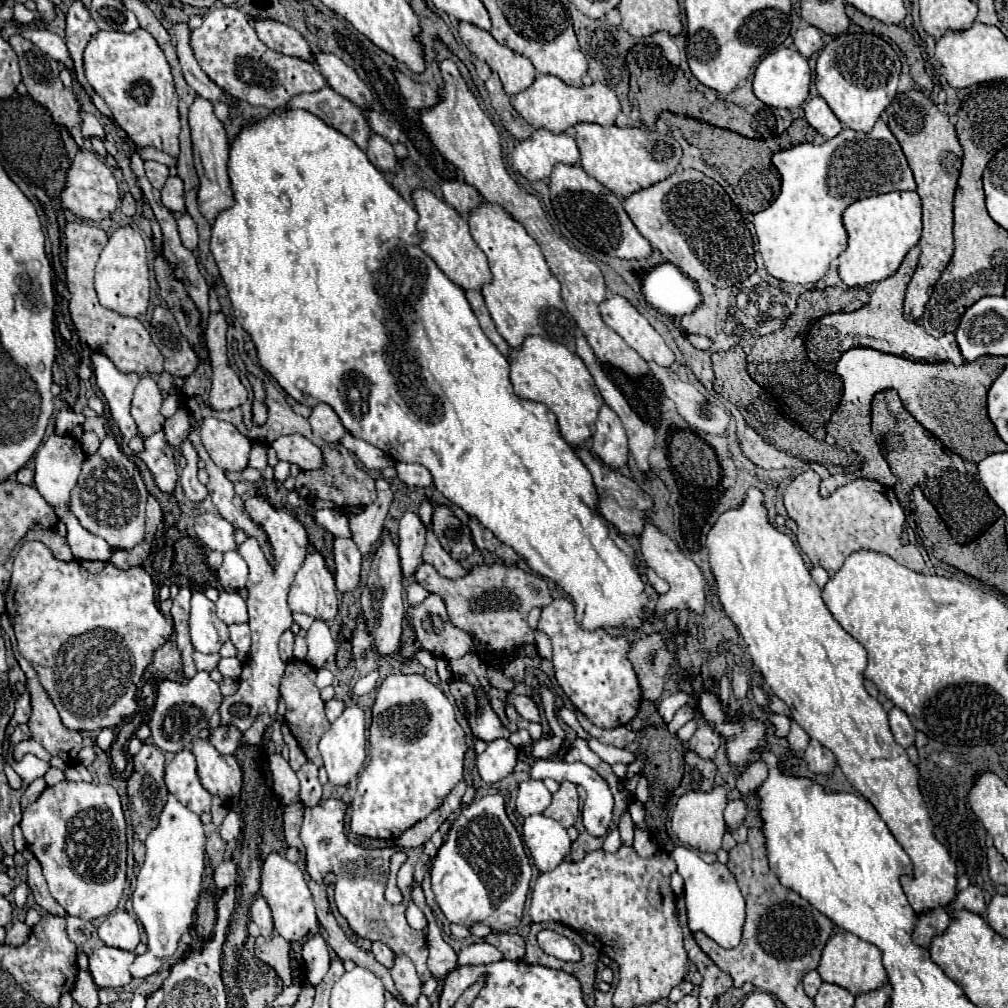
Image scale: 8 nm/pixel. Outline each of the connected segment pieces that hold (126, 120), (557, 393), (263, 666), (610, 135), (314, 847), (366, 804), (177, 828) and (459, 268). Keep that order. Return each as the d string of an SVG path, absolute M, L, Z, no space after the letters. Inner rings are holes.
M137 28L131 34L97 32L97 36L93 36L85 48L83 62L85 62L87 82L105 100L105 104L111 108L117 124L127 132L127 136L135 142L135 146L139 146L139 148L151 146L151 148L157 148L157 150L167 152L171 156L179 156L179 132L181 132L179 110L177 110L179 96L173 86L171 68L163 56L161 48L157 46L155 38L147 30Z
M529 336L521 350L513 350L511 360L511 382L515 394L545 404L557 414L561 436L573 446L579 448L595 432L595 420L603 406L603 398L589 374L585 362L563 344L545 340L541 336Z
M255 494L251 498L245 500L245 508L249 512L249 516L259 522L267 536L269 542L273 546L273 554L275 554L275 568L269 566L269 562L265 560L261 548L255 544L255 540L247 540L239 550L243 560L249 566L249 580L247 580L247 606L249 606L249 626L251 626L251 649L249 656L245 660L245 668L243 674L239 678L239 690L235 692L235 696L227 696L223 700L223 706L219 708L221 714L221 724L223 726L233 726L239 732L245 732L251 728L251 724L261 716L261 714L269 714L275 716L277 712L277 704L279 704L279 682L283 678L285 672L285 664L279 658L279 638L285 630L291 628L293 624L293 612L287 606L287 592L289 586L295 578L295 572L299 570L299 564L303 562L303 556L307 554L307 532L303 528L303 524L287 510L287 508L275 508L265 496ZM233 704L247 704L249 706L249 714L243 718L235 718L231 714L231 706Z
M581 122L575 126L575 140L581 152L581 168L619 198L631 196L641 188L665 180L677 170L681 160L681 146L675 138L643 128L619 128Z
M333 798L313 808L305 808L305 820L301 826L301 842L305 844L305 850L307 850L307 872L315 882L321 882L327 872L333 872L337 876L335 904L341 916L347 918L351 930L361 938L369 938L371 942L387 944L395 954L409 956L417 968L419 978L422 983L425 983L431 977L431 972L427 968L429 950L427 950L425 934L421 930L413 930L405 920L405 908L407 908L407 902L411 900L409 886L413 882L413 868L421 856L423 846L403 850L407 854L407 862L401 866L401 874L397 882L403 894L403 902L393 906L385 900L383 892L385 892L385 884L389 876L389 858L399 848L393 846L385 850L367 850L349 842L345 836L345 818L343 818L345 808L347 808L345 802L333 800Z
M393 674L393 676L387 676L385 682L381 684L379 692L377 692L377 700L375 700L375 706L373 706L373 722L371 722L371 730L369 730L369 756L371 756L371 762L365 768L365 772L359 776L357 792L355 792L353 802L351 802L351 810L353 810L351 812L351 830L355 834L359 834L359 836L383 838L383 840L389 840L389 838L393 840L393 838L401 836L407 828L411 828L413 824L417 824L419 820L429 816L445 800L445 796L453 790L453 786L459 780L463 780L463 758L465 758L465 752L467 752L465 732L459 726L459 722L455 720L455 710L453 710L451 702L445 698L445 694L435 684L431 684L429 680L425 680L419 674Z
M169 794L167 804L159 814L157 826L145 840L147 854L137 876L137 888L133 892L133 910L149 938L147 954L137 956L129 968L133 978L145 980L155 974L161 964L175 952L181 934L189 930L201 894L201 878L205 872L205 844L207 838L199 816L181 806Z
M415 190L413 202L415 202L417 214L419 214L417 228L423 238L421 248L437 262L437 266L447 274L447 278L451 282L455 282L463 290L481 292L481 288L491 282L491 270L489 270L487 256L475 244L473 236L469 232L467 220L461 214L457 214L449 204L435 198L429 190Z

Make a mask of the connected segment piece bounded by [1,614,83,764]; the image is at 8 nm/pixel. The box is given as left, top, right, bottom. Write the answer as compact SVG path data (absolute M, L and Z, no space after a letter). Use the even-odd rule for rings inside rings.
M1 614L1 626L3 626L3 630L6 634L9 635L13 646L14 656L17 662L21 664L21 670L25 672L27 678L27 688L29 688L29 692L31 692L31 706L33 706L33 712L31 712L31 718L29 718L29 728L31 728L33 738L35 738L35 740L37 740L37 742L39 742L39 744L41 744L49 754L53 754L53 756L67 754L67 764L77 764L77 754L79 754L79 750L83 748L83 744L81 744L81 734L63 726L61 718L59 718L59 712L55 710L55 706L53 706L49 694L43 690L43 686L41 686L41 682L39 682L39 676L37 676L33 664L27 662L27 660L19 654L14 629L13 626L11 626L11 620L9 620L7 614Z

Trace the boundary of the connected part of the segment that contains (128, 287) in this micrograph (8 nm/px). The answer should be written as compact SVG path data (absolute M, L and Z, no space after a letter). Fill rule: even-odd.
M123 226L111 234L111 238L109 238L107 246L103 248L101 258L97 262L95 290L99 296L99 304L113 312L119 312L119 314L131 316L131 318L139 318L147 312L149 292L151 292L147 248L145 248L141 234L135 228Z

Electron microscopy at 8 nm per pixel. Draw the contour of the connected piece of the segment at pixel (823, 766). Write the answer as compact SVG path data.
M811 740L811 744L805 750L805 760L809 764L811 772L823 772L829 774L835 766L835 756L831 750L827 750L823 744L819 744L817 740Z

